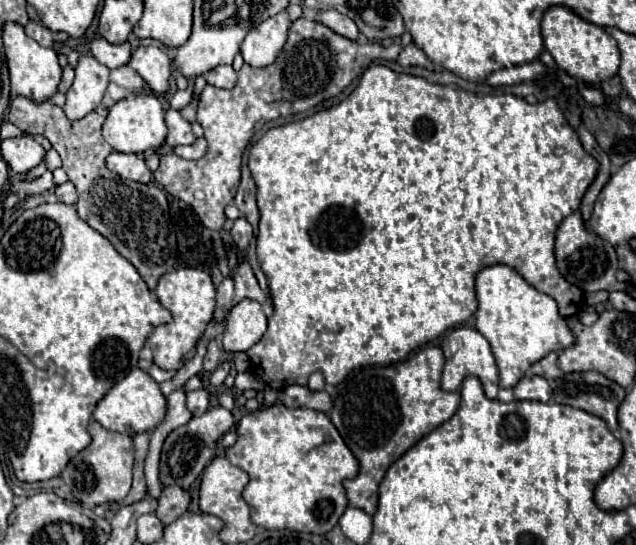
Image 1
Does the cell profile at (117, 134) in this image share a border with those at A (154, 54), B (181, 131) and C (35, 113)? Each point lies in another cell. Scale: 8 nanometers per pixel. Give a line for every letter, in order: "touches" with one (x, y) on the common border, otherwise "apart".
A: touches (153, 93)
B: touches (166, 125)
C: touches (103, 135)

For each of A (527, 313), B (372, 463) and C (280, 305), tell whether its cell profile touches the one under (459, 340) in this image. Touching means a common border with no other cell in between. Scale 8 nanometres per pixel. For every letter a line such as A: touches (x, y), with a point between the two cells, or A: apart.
A: touches (491, 352)
B: touches (442, 372)
C: touches (454, 327)

